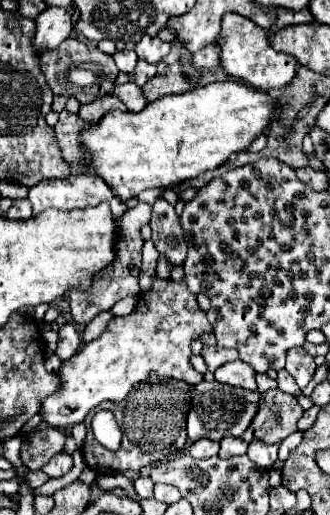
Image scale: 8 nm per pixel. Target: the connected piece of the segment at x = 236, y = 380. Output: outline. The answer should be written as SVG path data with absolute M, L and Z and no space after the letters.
M241 359L219 367L215 371L215 379L219 383L227 383L233 387L243 387L243 389L251 389L251 391L257 389L255 371L251 371L251 367L247 367L247 363L243 363Z

